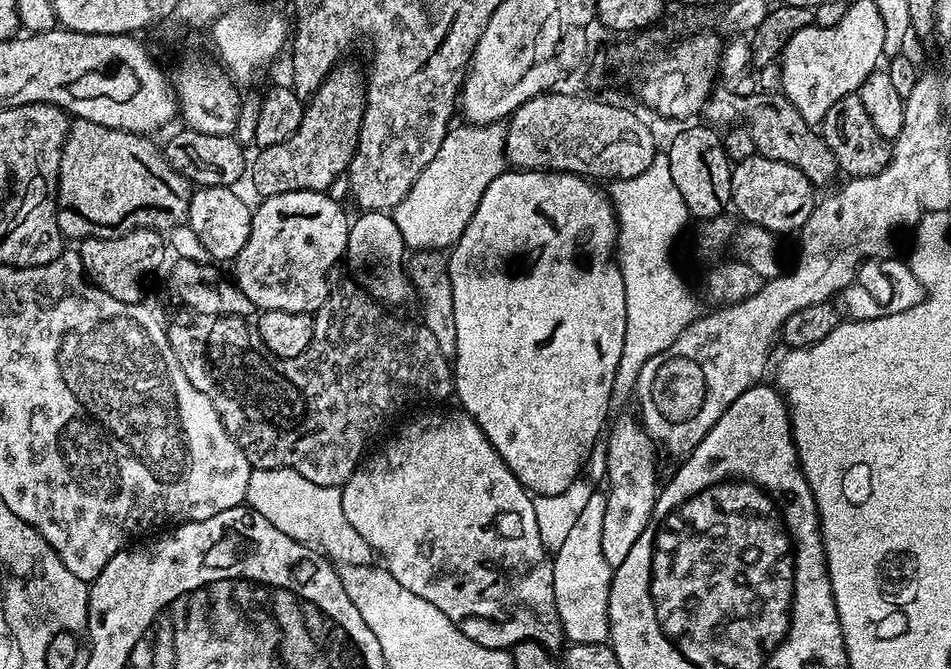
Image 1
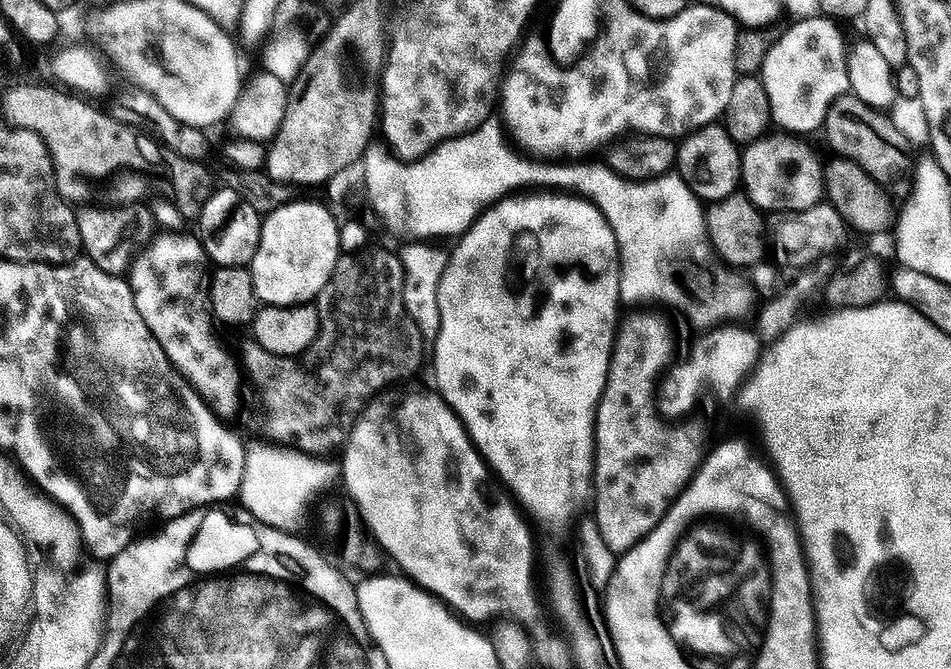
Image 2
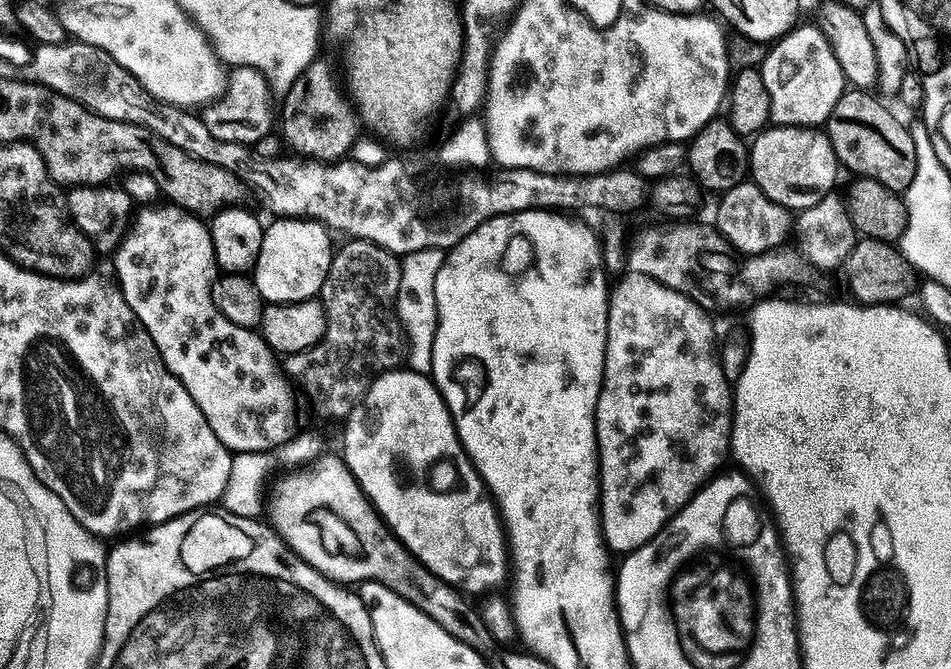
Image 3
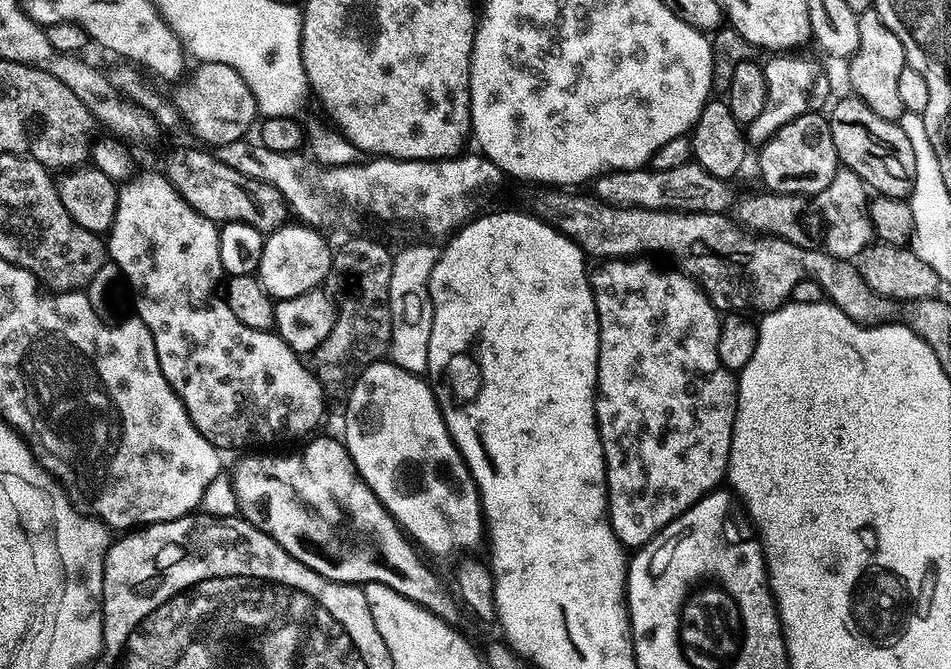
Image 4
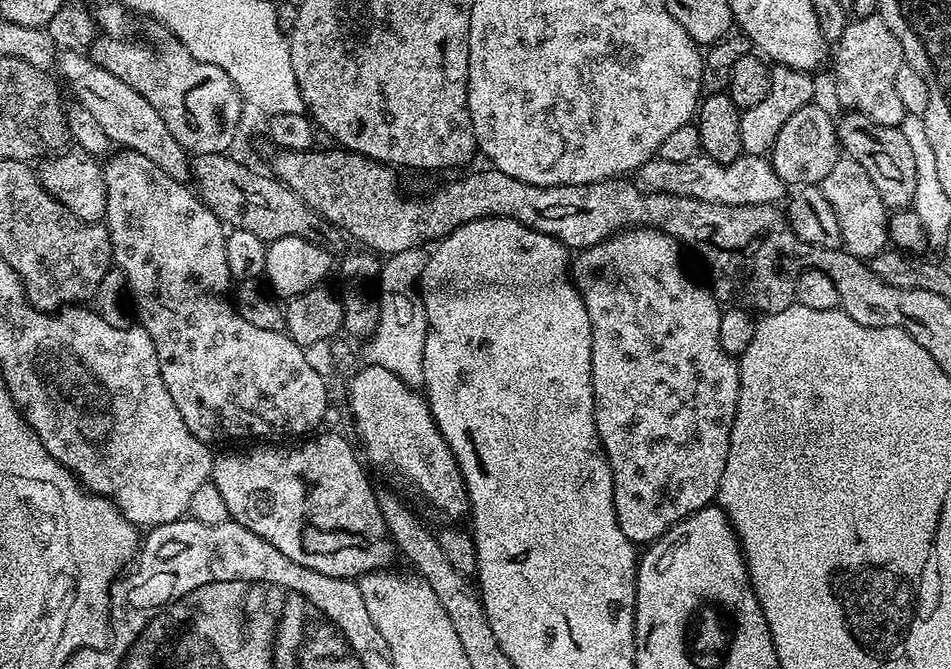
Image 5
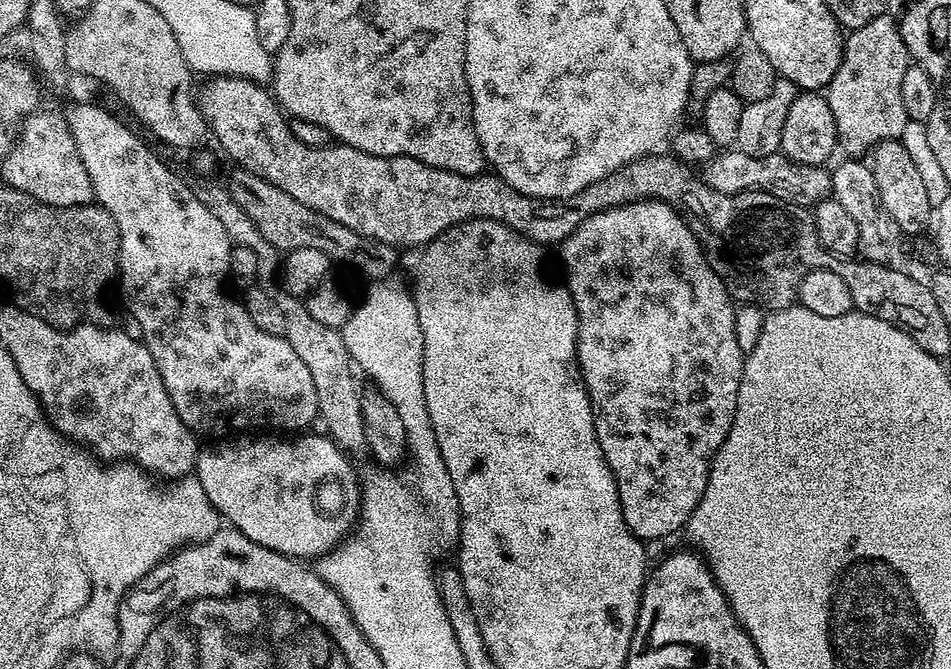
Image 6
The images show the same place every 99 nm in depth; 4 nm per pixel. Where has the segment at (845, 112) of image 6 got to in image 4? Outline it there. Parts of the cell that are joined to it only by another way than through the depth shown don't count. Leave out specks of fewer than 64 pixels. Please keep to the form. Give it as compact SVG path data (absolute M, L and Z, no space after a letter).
M870 7L858 15L858 50L855 56L847 61L848 80L852 83L851 91L860 97L874 114L882 114L882 118L899 121L905 112L898 99L898 77L906 66L904 47L898 42L898 34L882 22L875 8Z

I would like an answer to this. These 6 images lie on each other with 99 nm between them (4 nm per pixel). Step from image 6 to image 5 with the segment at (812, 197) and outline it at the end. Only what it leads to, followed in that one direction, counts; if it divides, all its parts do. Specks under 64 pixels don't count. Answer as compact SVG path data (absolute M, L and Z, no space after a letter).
M742 154L734 162L718 163L709 156L698 155L690 162L667 162L659 156L648 160L638 170L639 183L649 191L672 193L678 197L696 198L716 205L778 204L787 197L788 186L765 156Z

